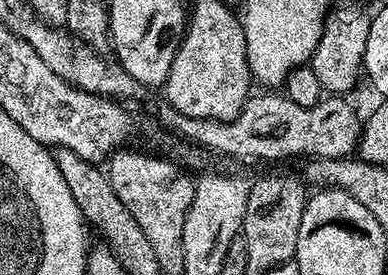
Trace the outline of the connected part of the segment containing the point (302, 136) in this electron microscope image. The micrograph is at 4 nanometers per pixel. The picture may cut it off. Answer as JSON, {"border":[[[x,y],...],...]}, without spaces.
{"border":[[[258,91],[247,97],[240,115],[231,121],[220,119],[196,119],[192,115],[184,115],[176,111],[168,103],[162,103],[158,113],[171,134],[179,138],[187,137],[194,145],[202,149],[211,149],[214,153],[224,153],[228,157],[247,157],[254,161],[259,157],[262,161],[282,161],[285,157],[302,157],[301,159],[313,159],[323,157],[324,159],[336,159],[337,157],[351,156],[358,148],[358,139],[362,136],[363,122],[358,121],[358,113],[349,105],[349,100],[338,95],[327,96],[316,107],[300,107],[292,103],[285,95],[278,91]]]}

